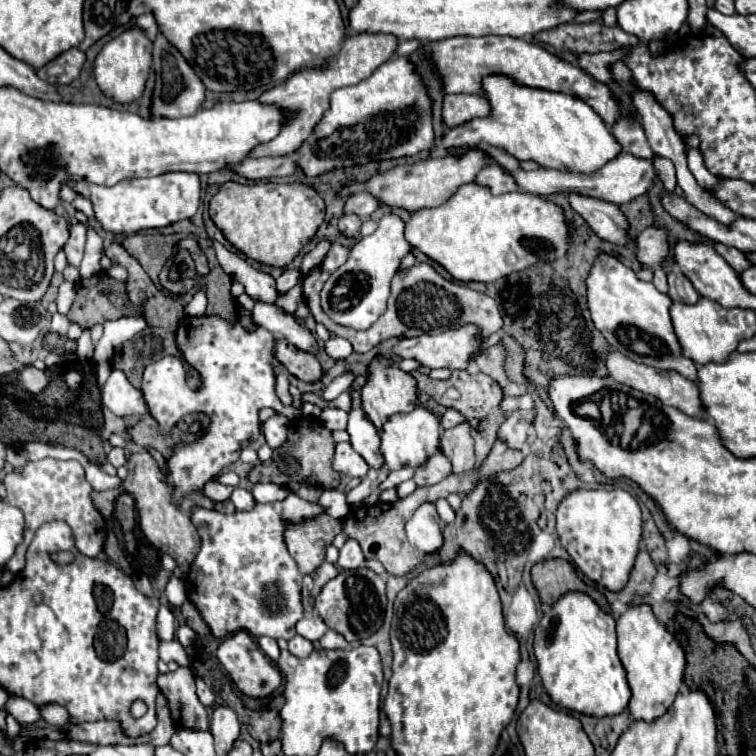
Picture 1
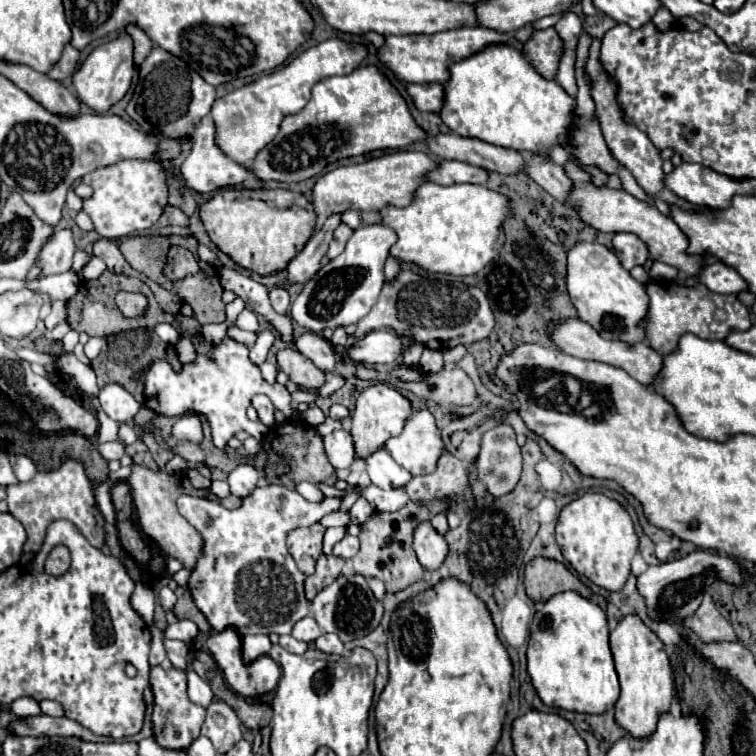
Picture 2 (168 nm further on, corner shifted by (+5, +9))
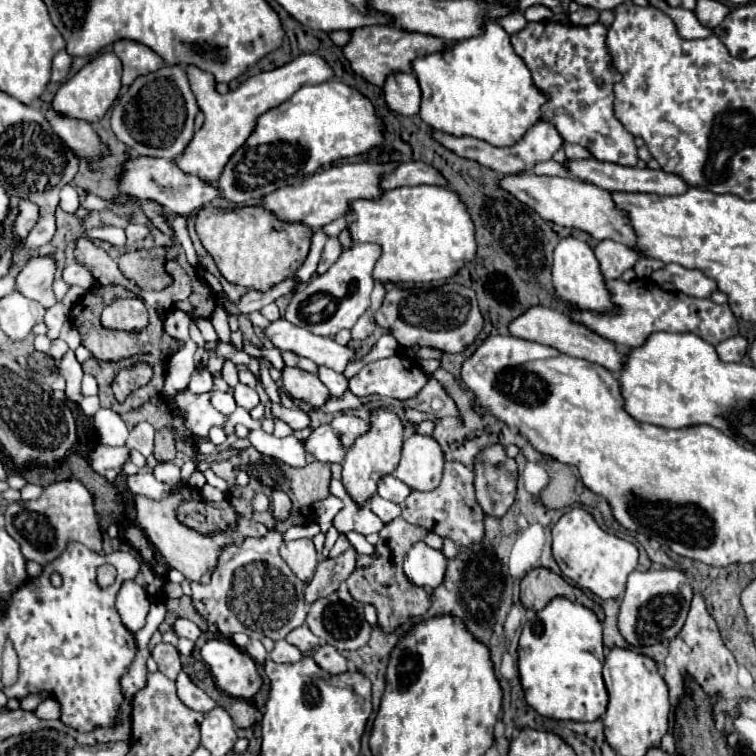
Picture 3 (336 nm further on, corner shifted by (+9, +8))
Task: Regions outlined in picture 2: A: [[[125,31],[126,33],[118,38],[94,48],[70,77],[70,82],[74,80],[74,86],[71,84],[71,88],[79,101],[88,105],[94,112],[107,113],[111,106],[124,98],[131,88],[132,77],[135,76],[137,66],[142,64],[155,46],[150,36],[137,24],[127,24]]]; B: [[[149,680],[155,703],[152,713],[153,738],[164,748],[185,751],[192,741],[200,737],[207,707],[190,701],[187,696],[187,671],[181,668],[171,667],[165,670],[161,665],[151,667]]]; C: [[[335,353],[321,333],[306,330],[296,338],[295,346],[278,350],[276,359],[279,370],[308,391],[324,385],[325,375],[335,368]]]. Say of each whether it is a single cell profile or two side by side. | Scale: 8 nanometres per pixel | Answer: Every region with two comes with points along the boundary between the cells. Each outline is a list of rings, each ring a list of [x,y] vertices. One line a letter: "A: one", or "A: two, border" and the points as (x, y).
A: two, border (126, 33), (132, 39), (133, 61), (136, 66)
B: one
C: two, border (293, 346), (310, 360), (326, 373)

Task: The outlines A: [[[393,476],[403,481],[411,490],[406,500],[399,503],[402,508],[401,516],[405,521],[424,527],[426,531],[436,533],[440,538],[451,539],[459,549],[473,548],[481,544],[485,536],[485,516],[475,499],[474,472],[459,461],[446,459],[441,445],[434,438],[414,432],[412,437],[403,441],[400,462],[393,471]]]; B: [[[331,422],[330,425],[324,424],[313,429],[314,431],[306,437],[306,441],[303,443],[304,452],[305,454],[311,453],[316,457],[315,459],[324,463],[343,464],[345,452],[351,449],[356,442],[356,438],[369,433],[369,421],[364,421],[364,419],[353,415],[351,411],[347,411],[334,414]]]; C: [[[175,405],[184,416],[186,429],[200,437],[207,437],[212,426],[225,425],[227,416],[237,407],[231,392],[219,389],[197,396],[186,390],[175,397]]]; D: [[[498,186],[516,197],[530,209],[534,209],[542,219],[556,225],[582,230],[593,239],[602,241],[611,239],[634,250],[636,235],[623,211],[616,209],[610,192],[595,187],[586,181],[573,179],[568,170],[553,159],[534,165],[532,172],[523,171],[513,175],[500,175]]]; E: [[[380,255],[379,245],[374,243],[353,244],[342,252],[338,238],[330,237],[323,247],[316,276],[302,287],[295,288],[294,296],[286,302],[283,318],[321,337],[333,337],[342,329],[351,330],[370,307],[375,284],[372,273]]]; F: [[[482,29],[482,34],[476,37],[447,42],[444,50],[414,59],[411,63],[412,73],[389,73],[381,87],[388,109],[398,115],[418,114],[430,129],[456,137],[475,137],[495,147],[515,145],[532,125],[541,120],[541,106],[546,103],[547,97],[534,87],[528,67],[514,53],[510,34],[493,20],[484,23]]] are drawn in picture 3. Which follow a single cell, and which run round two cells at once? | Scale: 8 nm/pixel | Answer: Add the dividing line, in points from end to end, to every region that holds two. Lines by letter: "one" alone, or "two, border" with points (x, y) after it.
A: two, border (446, 459), (442, 467), (442, 476), (433, 489), (427, 491), (411, 490)
B: two, border (330, 425), (331, 430), (339, 438), (340, 444), (346, 450)
C: two, border (211, 392), (210, 403), (226, 416)
D: two, border (532, 172), (550, 176), (570, 177)
E: two, border (342, 252), (324, 272), (316, 275)
F: two, border (413, 73), (421, 93), (418, 113)

